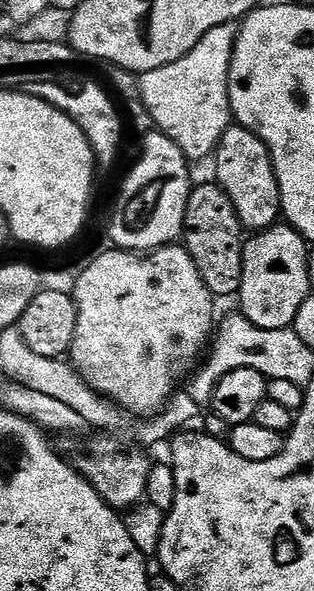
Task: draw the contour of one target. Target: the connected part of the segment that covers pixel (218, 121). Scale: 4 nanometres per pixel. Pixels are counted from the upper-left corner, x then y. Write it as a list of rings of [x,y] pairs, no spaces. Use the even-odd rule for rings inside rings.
[[[235,24],[214,27],[214,31],[206,31],[200,42],[189,53],[182,55],[182,59],[149,73],[139,74],[144,113],[152,116],[156,124],[153,126],[168,136],[193,162],[203,157],[211,158],[222,135],[233,124],[226,59],[231,58],[237,32]]]

